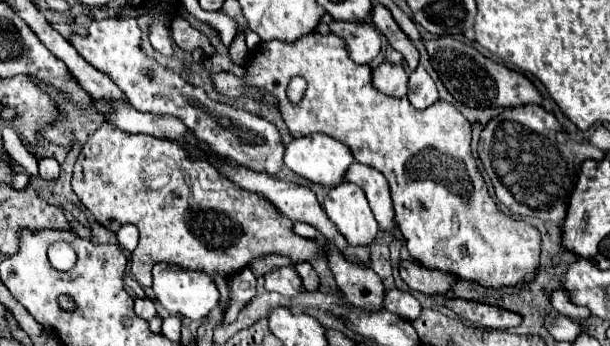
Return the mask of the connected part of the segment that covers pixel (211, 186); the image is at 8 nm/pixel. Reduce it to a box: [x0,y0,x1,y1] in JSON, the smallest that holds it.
[72,123,328,287]

